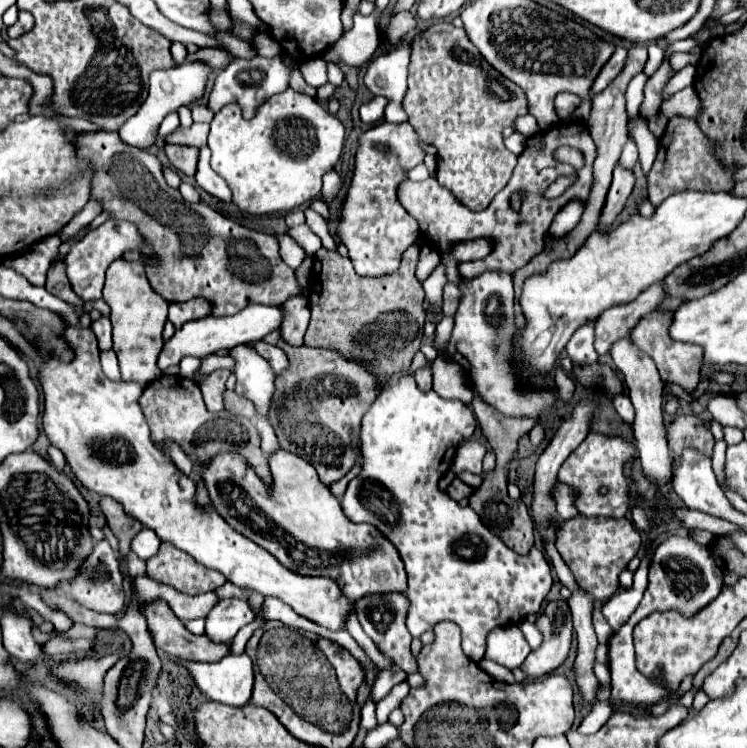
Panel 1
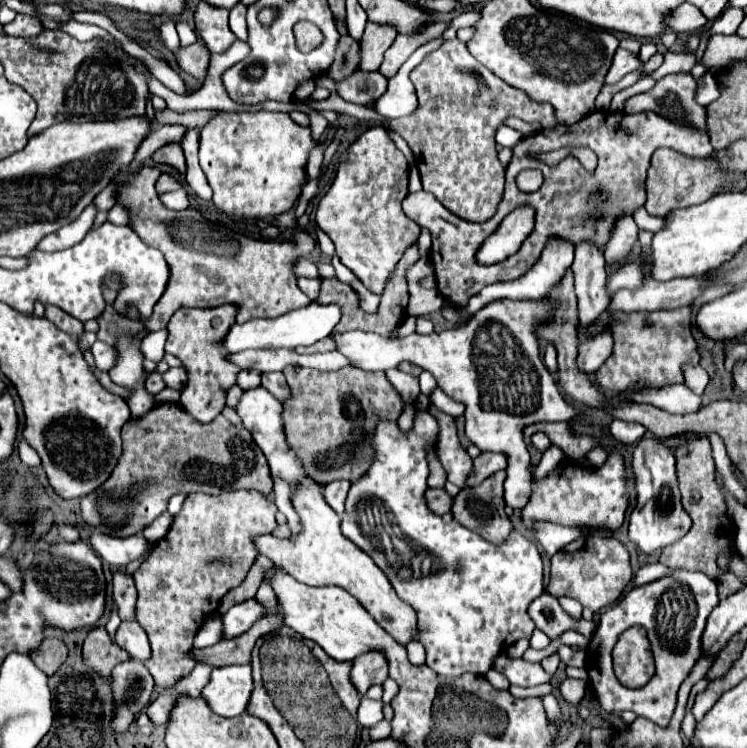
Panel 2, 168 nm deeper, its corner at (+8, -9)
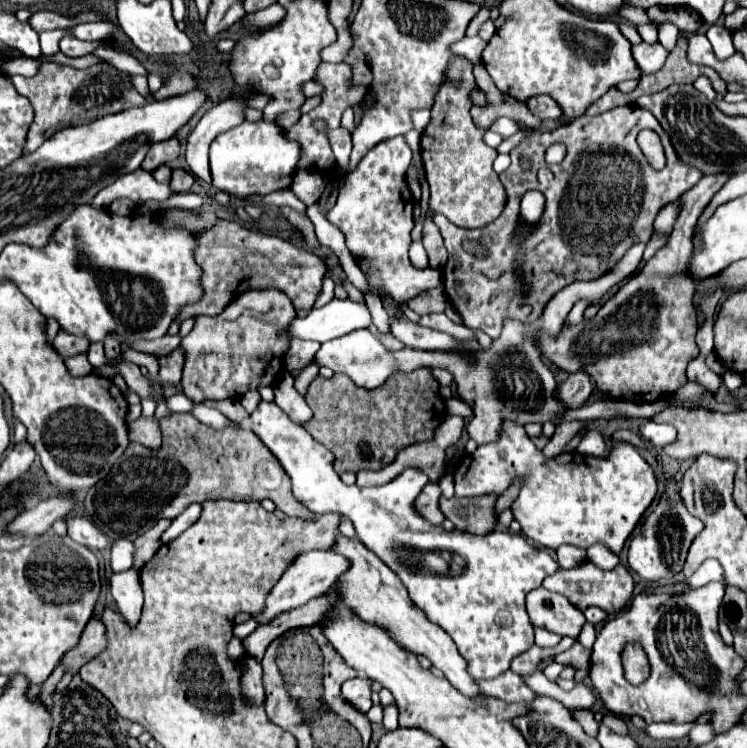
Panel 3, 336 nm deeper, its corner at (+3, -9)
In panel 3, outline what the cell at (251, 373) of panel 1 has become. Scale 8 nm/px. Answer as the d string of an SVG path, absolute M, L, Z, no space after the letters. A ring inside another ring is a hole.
M261 401L249 419L253 433L269 447L291 477L293 495L307 505L315 517L323 513L341 513L353 521L361 543L399 575L413 603L451 635L459 653L469 663L471 677L495 679L509 669L511 659L517 653L533 645L533 625L525 611L525 595L531 589L541 587L545 577L559 571L559 563L549 553L535 549L529 539L509 531L471 535L429 525L429 521L417 517L417 511L413 509L413 501L429 483L429 477L419 469L407 469L381 487L361 489L357 485L343 485L333 469L333 453L317 443L305 429L293 425L275 403ZM415 551L457 553L463 557L465 569L459 577L419 571L417 567L407 565L407 559Z

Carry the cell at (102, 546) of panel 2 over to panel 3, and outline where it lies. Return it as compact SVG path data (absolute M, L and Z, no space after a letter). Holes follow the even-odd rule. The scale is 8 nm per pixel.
M69 517L67 519L67 535L91 551L99 551L99 549L113 545L113 541L109 537L101 535L101 531L85 517Z

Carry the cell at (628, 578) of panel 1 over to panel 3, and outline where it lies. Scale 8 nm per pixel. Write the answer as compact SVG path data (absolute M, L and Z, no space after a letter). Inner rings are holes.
M713 559L705 561L705 563L697 569L697 573L686 579L685 582L693 588L699 588L707 585L707 583L711 583L711 581L717 581L717 583L723 583L723 585L725 585L723 567L719 565L719 561L713 561Z

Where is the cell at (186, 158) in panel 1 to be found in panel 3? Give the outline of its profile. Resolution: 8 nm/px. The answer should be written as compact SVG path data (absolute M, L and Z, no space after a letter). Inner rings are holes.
M173 137L169 141L161 141L161 143L153 145L153 149L149 149L141 167L145 167L147 171L153 171L163 163L175 161L177 157L179 157L179 141Z

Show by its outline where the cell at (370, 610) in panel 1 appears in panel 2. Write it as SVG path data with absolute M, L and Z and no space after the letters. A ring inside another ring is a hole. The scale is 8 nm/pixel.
M372 649L354 659L352 667L352 683L356 685L358 693L364 695L368 687L376 683L384 683L388 677L388 659L382 651Z

